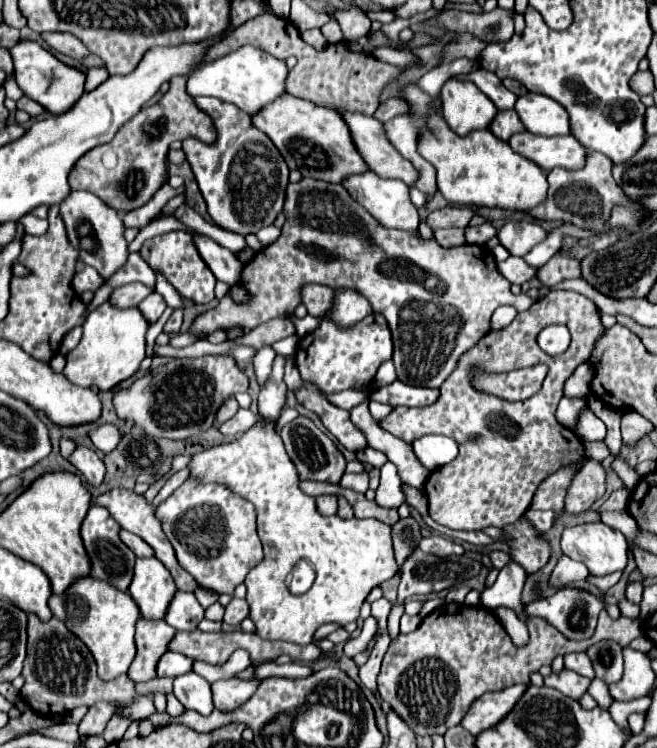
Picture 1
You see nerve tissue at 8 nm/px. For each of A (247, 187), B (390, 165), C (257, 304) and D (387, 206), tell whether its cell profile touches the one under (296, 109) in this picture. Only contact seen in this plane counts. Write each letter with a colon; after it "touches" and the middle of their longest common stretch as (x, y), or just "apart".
A: touches (271, 140)
B: touches (354, 142)
C: touches (322, 180)
D: touches (355, 174)

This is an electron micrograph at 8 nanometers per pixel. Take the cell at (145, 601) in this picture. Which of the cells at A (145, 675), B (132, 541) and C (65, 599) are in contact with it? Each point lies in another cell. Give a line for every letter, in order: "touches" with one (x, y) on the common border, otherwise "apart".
A: touches (151, 619)
B: touches (145, 557)
C: touches (135, 602)

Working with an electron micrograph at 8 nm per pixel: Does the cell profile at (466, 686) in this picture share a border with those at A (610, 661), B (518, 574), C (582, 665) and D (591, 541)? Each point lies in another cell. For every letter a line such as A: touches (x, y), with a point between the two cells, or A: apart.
A: touches (605, 639)
B: touches (486, 608)
C: touches (574, 651)
D: apart

